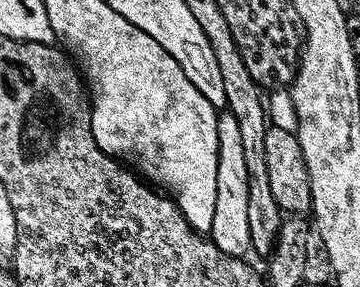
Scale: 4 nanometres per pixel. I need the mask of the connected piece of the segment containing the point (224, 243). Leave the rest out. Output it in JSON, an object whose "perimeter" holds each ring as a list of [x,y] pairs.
{"perimeter":[[[229,110],[219,114],[217,122],[218,162],[216,205],[213,212],[213,224],[209,238],[223,253],[230,256],[244,257],[251,248],[249,234],[249,186],[248,167],[245,163],[245,152],[242,145],[241,130]]]}

